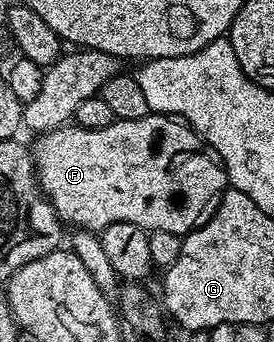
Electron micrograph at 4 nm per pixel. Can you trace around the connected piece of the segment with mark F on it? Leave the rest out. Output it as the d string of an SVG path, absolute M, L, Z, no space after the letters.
M150 113L147 117L139 117L139 121L114 119L111 125L107 125L107 129L83 129L76 125L66 125L54 131L38 134L36 139L37 144L32 144L31 150L37 169L37 182L41 190L45 192L45 198L52 203L55 213L60 217L62 224L69 225L69 223L74 223L72 225L74 228L83 231L100 233L105 228L110 227L112 223L130 223L148 232L162 231L163 233L173 233L184 237L202 222L203 216L210 210L211 204L227 187L225 168L221 166L220 162L210 154L205 144L201 142L201 136L192 127L176 117Z

